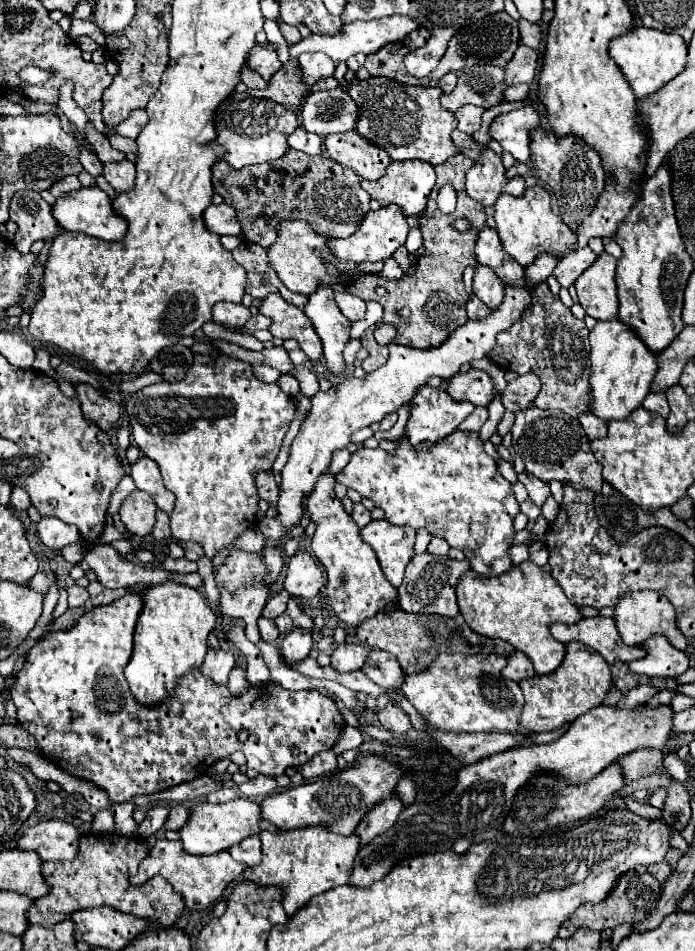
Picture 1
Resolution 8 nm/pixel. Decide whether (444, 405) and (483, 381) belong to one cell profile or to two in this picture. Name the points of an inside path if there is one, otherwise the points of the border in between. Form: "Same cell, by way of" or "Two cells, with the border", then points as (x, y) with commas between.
Two cells, with the border (444, 386), (445, 391), (450, 395), (450, 398), (452, 398), (452, 400), (455, 400), (456, 402), (471, 402), (471, 405), (473, 405), (474, 408)

